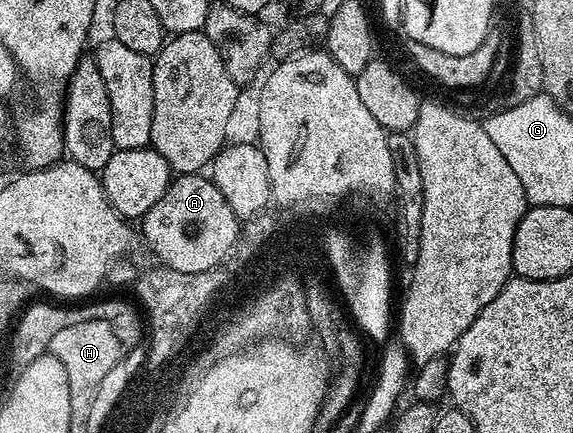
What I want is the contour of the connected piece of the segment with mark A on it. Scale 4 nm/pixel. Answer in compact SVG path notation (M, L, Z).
M181 174L170 179L169 189L145 216L140 217L139 224L150 250L162 265L195 275L217 267L223 254L236 245L239 217L208 175Z

